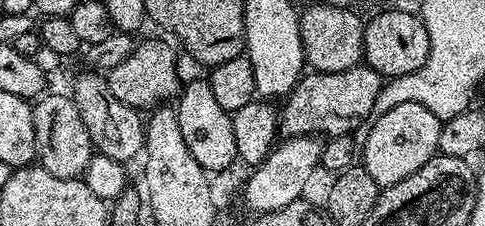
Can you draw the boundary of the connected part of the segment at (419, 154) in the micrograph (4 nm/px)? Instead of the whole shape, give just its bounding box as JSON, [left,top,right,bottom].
[362,102,442,186]

